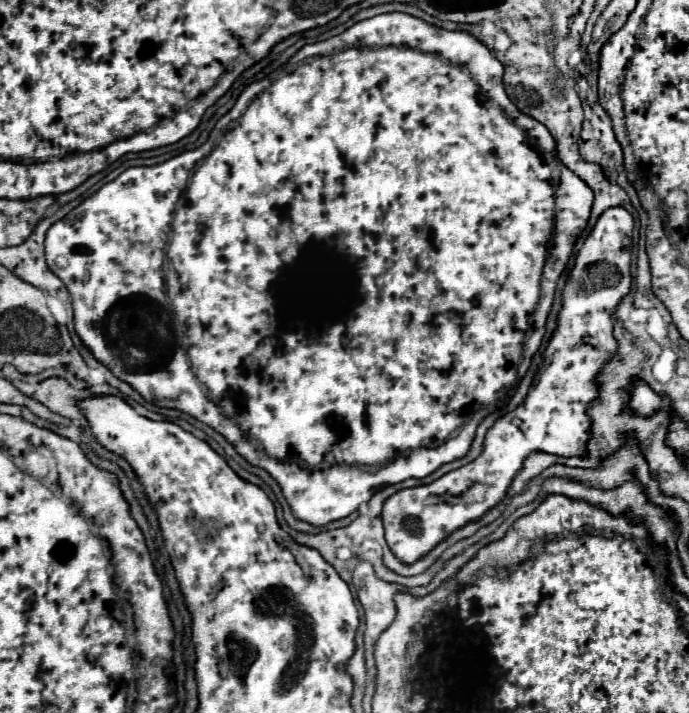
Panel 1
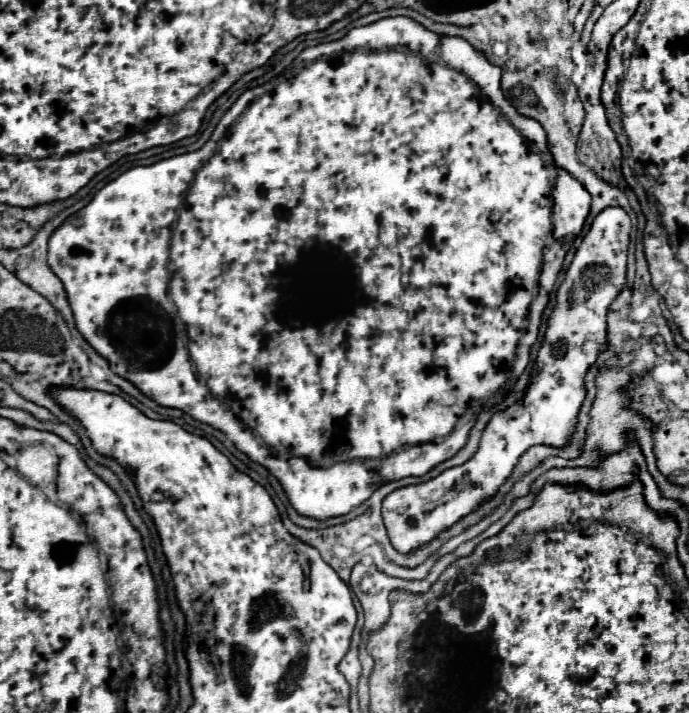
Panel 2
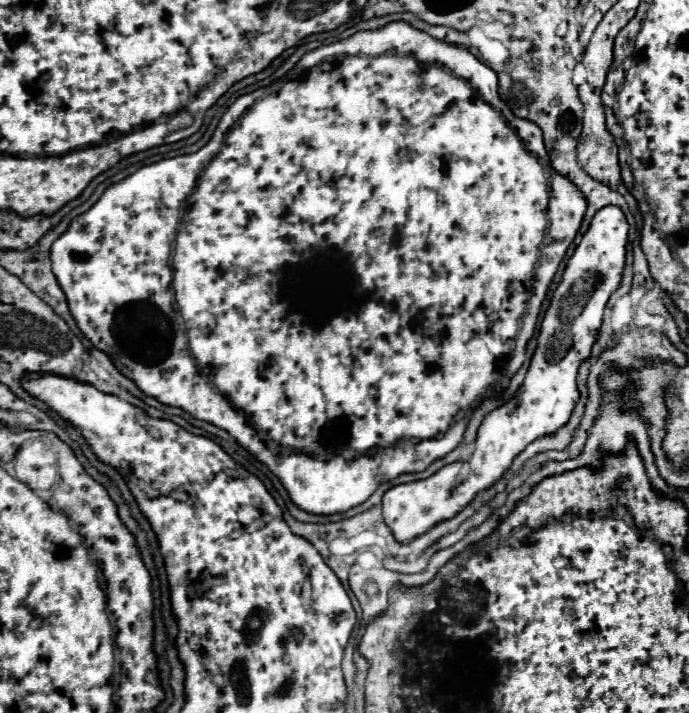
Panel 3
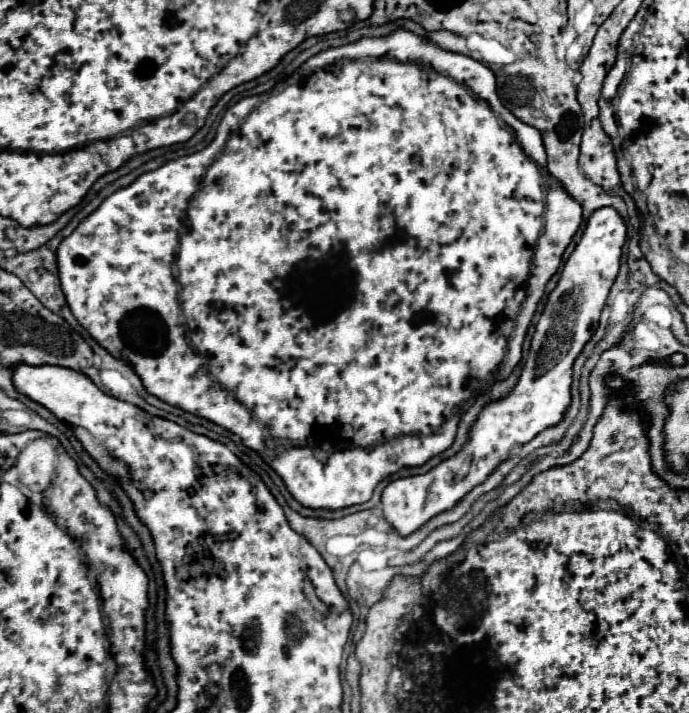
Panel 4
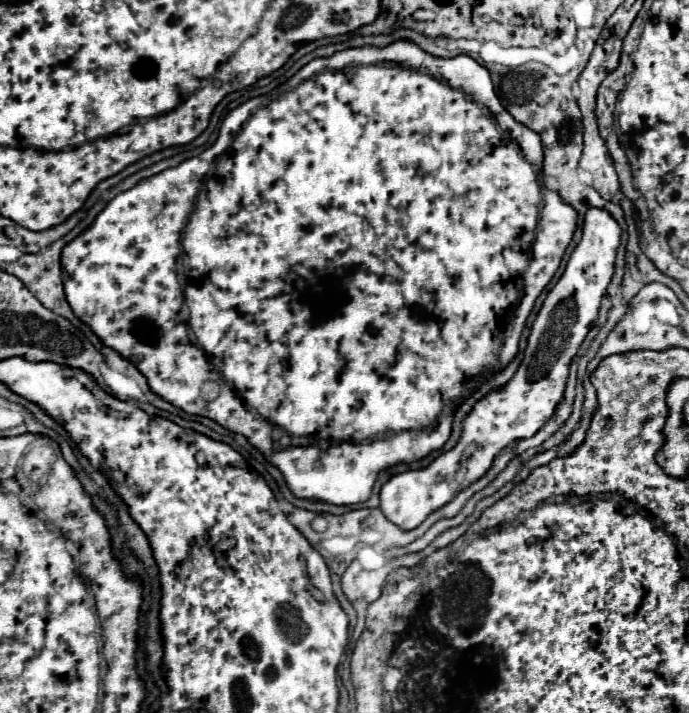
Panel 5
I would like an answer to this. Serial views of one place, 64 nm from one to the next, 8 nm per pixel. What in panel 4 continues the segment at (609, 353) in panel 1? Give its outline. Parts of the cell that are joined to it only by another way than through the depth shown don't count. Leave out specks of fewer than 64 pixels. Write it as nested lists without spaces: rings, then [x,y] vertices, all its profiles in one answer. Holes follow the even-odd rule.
[[[600,208],[596,210],[586,224],[586,230],[582,234],[582,240],[578,242],[578,246],[574,248],[572,256],[568,258],[568,262],[564,264],[564,270],[560,274],[558,286],[550,292],[548,300],[546,300],[546,308],[536,324],[536,332],[532,338],[532,346],[530,346],[530,354],[528,360],[524,364],[522,376],[518,380],[518,384],[514,386],[514,390],[498,400],[498,402],[490,402],[484,406],[484,410],[480,412],[476,424],[470,430],[470,440],[468,446],[464,450],[460,450],[454,458],[444,460],[442,464],[438,464],[434,470],[430,470],[424,476],[410,476],[410,478],[402,478],[402,480],[394,480],[390,482],[384,492],[382,492],[382,508],[384,508],[384,518],[390,522],[390,526],[400,534],[400,536],[410,536],[412,532],[420,530],[428,520],[432,520],[434,516],[452,510],[474,486],[482,484],[492,472],[498,470],[498,466],[510,456],[510,448],[514,444],[526,444],[530,442],[536,434],[540,434],[542,430],[556,426],[572,400],[572,366],[574,360],[578,358],[578,354],[582,352],[582,348],[586,346],[586,342],[592,338],[592,334],[598,328],[598,320],[600,320],[600,312],[606,304],[606,298],[610,294],[610,288],[618,276],[620,270],[620,258],[622,258],[622,246],[626,240],[626,224],[622,220],[622,216],[618,214],[618,210],[614,208]]]

